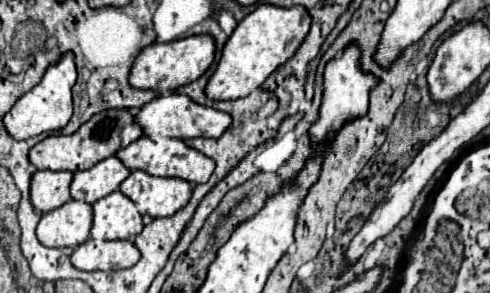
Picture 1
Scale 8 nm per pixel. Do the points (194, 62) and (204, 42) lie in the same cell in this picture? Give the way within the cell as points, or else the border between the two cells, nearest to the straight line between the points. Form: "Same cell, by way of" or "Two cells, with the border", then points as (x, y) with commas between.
Same cell, by way of (201, 50)

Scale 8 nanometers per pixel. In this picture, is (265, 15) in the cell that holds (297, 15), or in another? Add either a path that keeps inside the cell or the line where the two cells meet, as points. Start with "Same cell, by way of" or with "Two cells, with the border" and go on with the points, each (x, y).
Same cell, by way of (281, 23)

